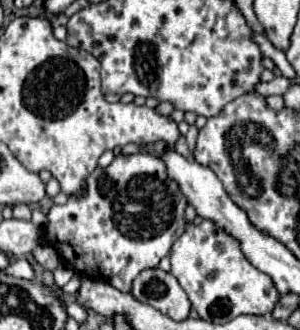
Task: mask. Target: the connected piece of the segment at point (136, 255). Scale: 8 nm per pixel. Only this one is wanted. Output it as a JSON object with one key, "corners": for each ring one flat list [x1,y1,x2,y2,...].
{"corners":[[117,155,109,167,97,167,85,179,81,193,71,195,65,205,51,207,43,239,77,273,129,291,133,279,145,269,155,269,181,237,187,227,185,207,185,195,169,179,161,157]]}

